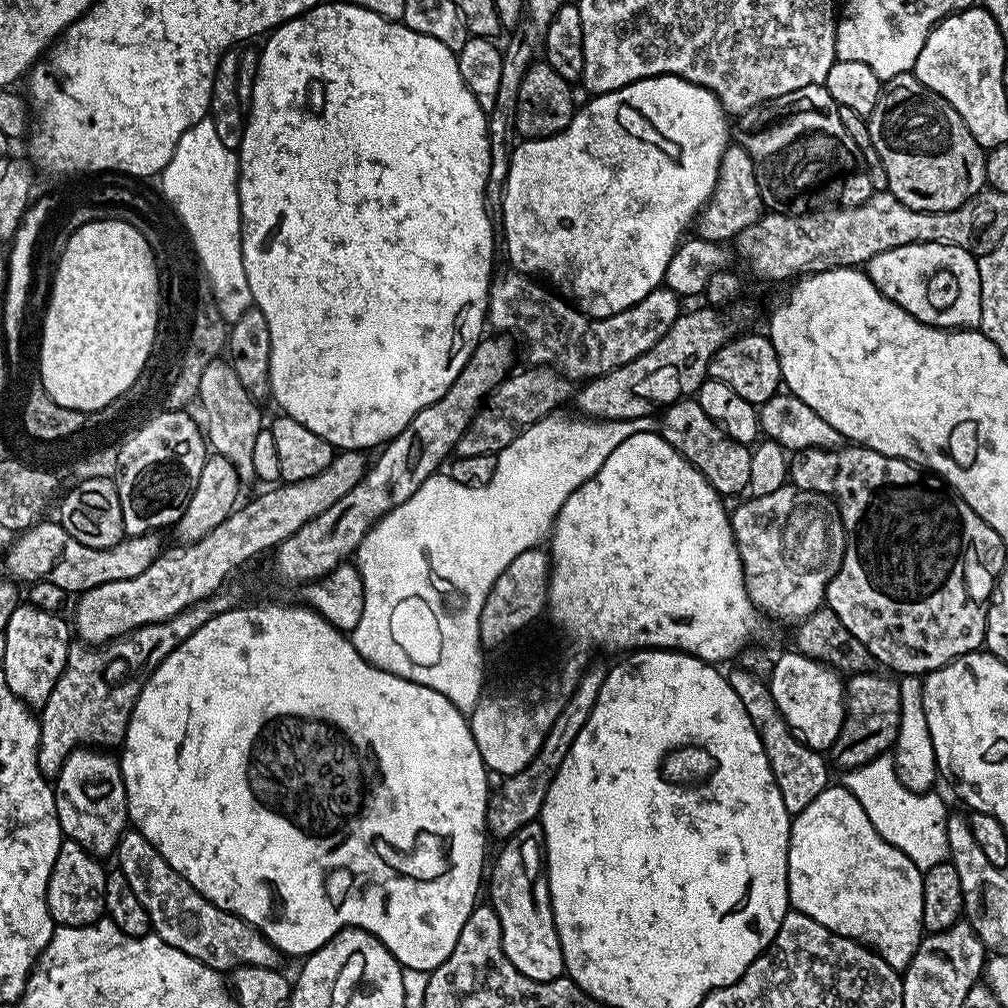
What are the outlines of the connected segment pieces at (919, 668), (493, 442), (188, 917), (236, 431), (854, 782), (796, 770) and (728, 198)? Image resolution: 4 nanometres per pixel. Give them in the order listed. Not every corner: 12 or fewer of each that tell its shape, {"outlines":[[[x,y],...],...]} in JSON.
{"outlines":[[[859,446],[791,457],[848,541],[826,607],[923,677],[984,648],[1002,538]],[[528,366],[488,395],[456,456],[495,456],[574,384]],[[140,832],[115,850],[152,932],[221,974],[281,967],[258,929],[202,898]],[[231,363],[202,372],[198,401],[213,453],[256,480],[254,441],[266,420]],[[885,754],[843,773],[874,830],[921,870],[948,860],[950,809]],[[727,673],[793,814],[830,787],[829,761],[803,744],[768,688]],[[722,154],[699,239],[735,241],[765,212],[750,154]]]}

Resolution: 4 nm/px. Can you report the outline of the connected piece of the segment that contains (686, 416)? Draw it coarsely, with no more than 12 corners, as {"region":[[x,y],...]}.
{"region":[[694,398],[663,409],[658,431],[721,497],[750,482],[753,449]]}

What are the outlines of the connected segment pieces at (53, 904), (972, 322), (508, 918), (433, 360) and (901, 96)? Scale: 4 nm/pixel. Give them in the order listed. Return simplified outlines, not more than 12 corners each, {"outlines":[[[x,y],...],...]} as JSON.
{"outlines":[[[61,839],[48,905],[57,925],[105,915],[101,861]],[[938,242],[874,254],[868,277],[906,314],[972,330],[977,257]],[[522,826],[490,864],[502,950],[534,982],[564,959],[542,826]],[[318,2],[238,149],[271,399],[379,449],[485,335],[488,113]],[[914,74],[866,117],[887,191],[919,212],[986,188],[986,152]]]}

